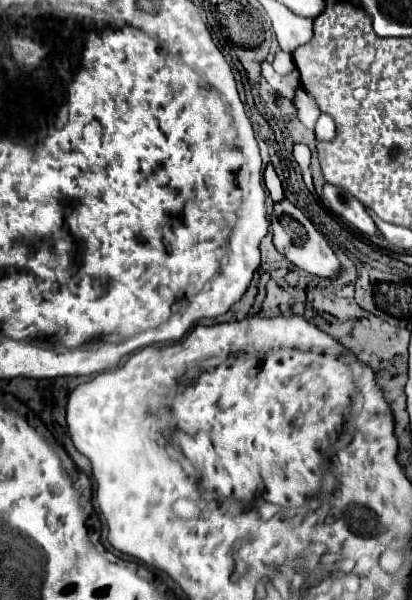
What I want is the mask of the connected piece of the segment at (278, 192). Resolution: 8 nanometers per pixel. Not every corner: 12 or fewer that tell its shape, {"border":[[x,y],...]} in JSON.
{"border":[[272,166],[264,172],[264,182],[274,202],[284,198],[280,178]]}

